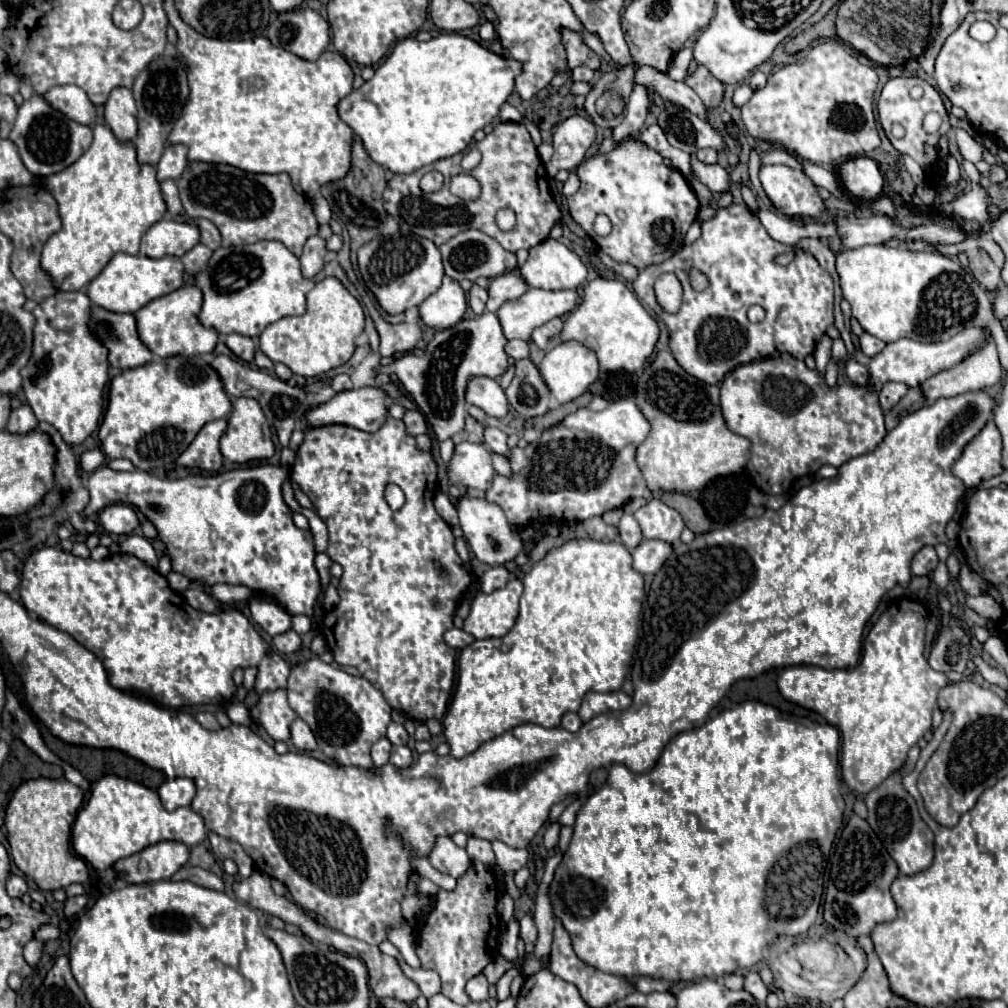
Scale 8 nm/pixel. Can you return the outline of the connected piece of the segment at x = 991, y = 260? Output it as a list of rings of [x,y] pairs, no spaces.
[[[991,235],[981,237],[969,237],[965,243],[953,243],[949,247],[929,247],[929,243],[905,243],[909,251],[925,251],[935,249],[947,257],[957,257],[959,253],[965,253],[969,259],[971,275],[985,287],[985,291],[995,291],[1001,281],[1001,269],[1003,269],[1003,251],[1001,247],[991,239]]]

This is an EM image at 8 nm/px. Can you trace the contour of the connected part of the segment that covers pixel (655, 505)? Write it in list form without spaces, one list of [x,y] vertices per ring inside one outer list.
[[[651,499],[645,507],[635,511],[635,519],[641,527],[643,539],[659,539],[665,543],[679,541],[685,527],[681,515],[659,499]]]

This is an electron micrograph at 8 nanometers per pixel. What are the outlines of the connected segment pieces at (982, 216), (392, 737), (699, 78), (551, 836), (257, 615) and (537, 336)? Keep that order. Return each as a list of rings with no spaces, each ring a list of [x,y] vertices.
[[[963,161],[961,167],[971,181],[971,193],[967,193],[965,197],[959,197],[957,201],[951,203],[953,213],[957,217],[961,217],[963,221],[985,223],[985,219],[989,219],[989,203],[993,203],[993,201],[991,201],[987,189],[981,185],[981,173],[975,169],[975,165],[971,161]]]
[[[391,721],[387,727],[387,739],[393,745],[407,745],[409,743],[409,735],[407,735],[405,727],[401,723],[395,723],[395,721]]]
[[[697,67],[687,79],[685,83],[701,97],[701,101],[711,109],[711,105],[721,105],[723,101],[723,93],[725,93],[725,85],[719,79],[713,79],[713,75],[709,75],[707,67]]]
[[[559,821],[547,825],[547,829],[545,829],[545,847],[547,847],[547,851],[553,851],[553,847],[557,845],[557,841],[559,841],[559,827],[561,827]]]
[[[253,597],[249,601],[253,621],[271,637],[291,629],[289,613],[269,597]]]
[[[551,319],[551,321],[547,321],[545,325],[541,325],[541,327],[537,327],[535,331],[533,331],[533,335],[531,335],[531,341],[539,347],[539,349],[543,349],[543,351],[549,351],[551,349],[551,341],[561,333],[561,327],[563,327],[563,321],[561,319]]]

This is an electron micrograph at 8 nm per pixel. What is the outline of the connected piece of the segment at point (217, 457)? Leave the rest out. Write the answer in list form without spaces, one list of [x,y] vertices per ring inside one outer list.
[[[227,419],[209,421],[193,439],[193,443],[179,455],[175,461],[179,467],[187,469],[203,469],[209,473],[217,473],[221,469],[223,457],[219,451],[219,439],[227,431]]]

